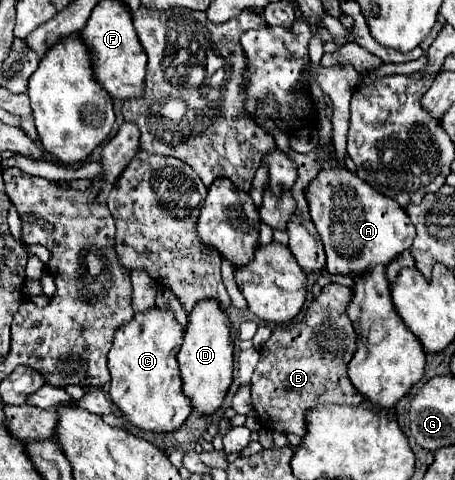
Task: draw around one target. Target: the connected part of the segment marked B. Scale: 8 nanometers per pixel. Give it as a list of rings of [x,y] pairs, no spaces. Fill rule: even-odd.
[[[330,284],[322,288],[322,294],[308,306],[304,318],[296,322],[292,328],[274,328],[272,336],[260,346],[260,362],[252,376],[252,406],[268,430],[276,430],[282,434],[306,434],[306,416],[318,404],[346,404],[356,406],[362,404],[362,396],[352,388],[352,382],[346,374],[346,368],[356,352],[356,330],[346,310],[352,300],[352,290],[340,284]]]

